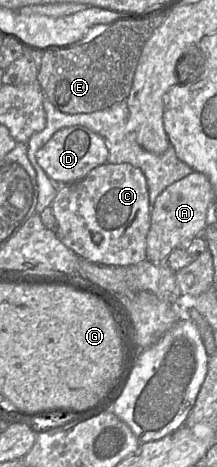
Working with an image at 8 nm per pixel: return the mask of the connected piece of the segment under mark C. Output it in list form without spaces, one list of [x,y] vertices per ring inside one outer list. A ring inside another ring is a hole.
[[[128,163],[99,165],[82,180],[63,184],[51,208],[58,222],[57,237],[80,258],[112,266],[130,266],[147,259],[152,205],[140,168]]]

